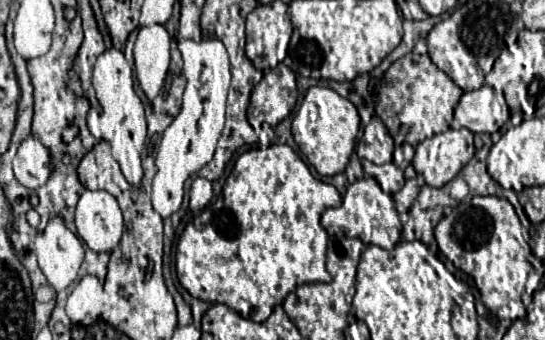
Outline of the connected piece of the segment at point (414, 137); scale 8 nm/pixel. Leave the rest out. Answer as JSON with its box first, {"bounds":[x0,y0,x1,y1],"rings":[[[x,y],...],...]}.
{"bounds":[375,52,463,146],"rings":[[[409,52],[393,62],[385,72],[377,94],[375,116],[389,128],[389,134],[393,136],[397,146],[401,146],[403,142],[417,146],[425,138],[431,138],[433,134],[445,130],[445,124],[449,126],[453,108],[457,106],[461,94],[463,90],[443,70],[439,70],[429,56]]]}

